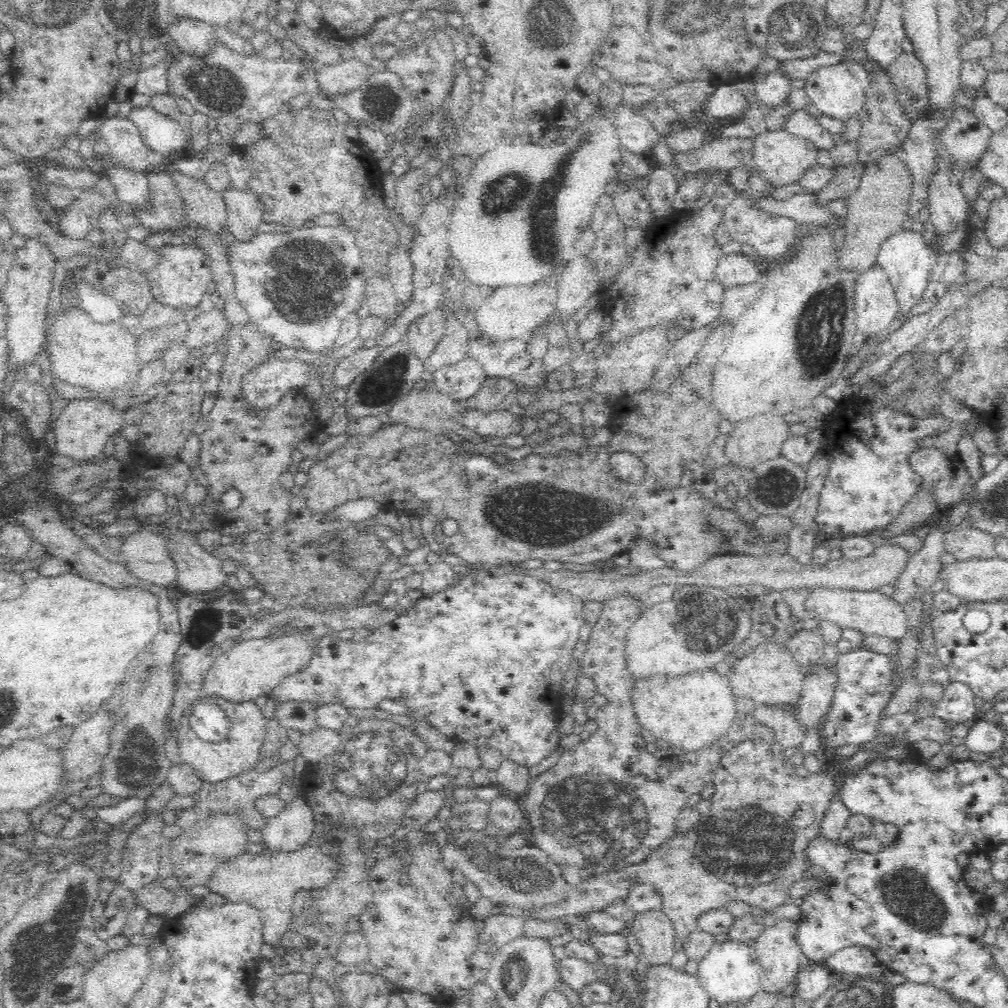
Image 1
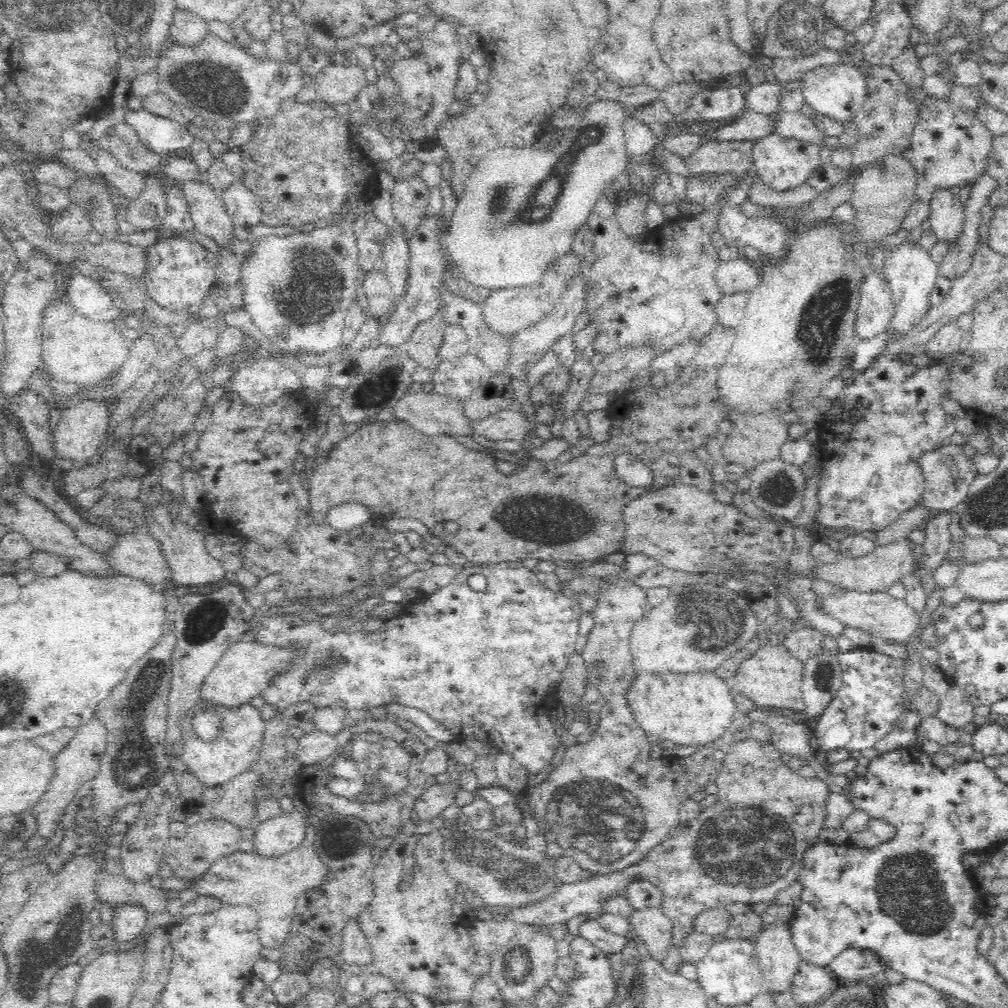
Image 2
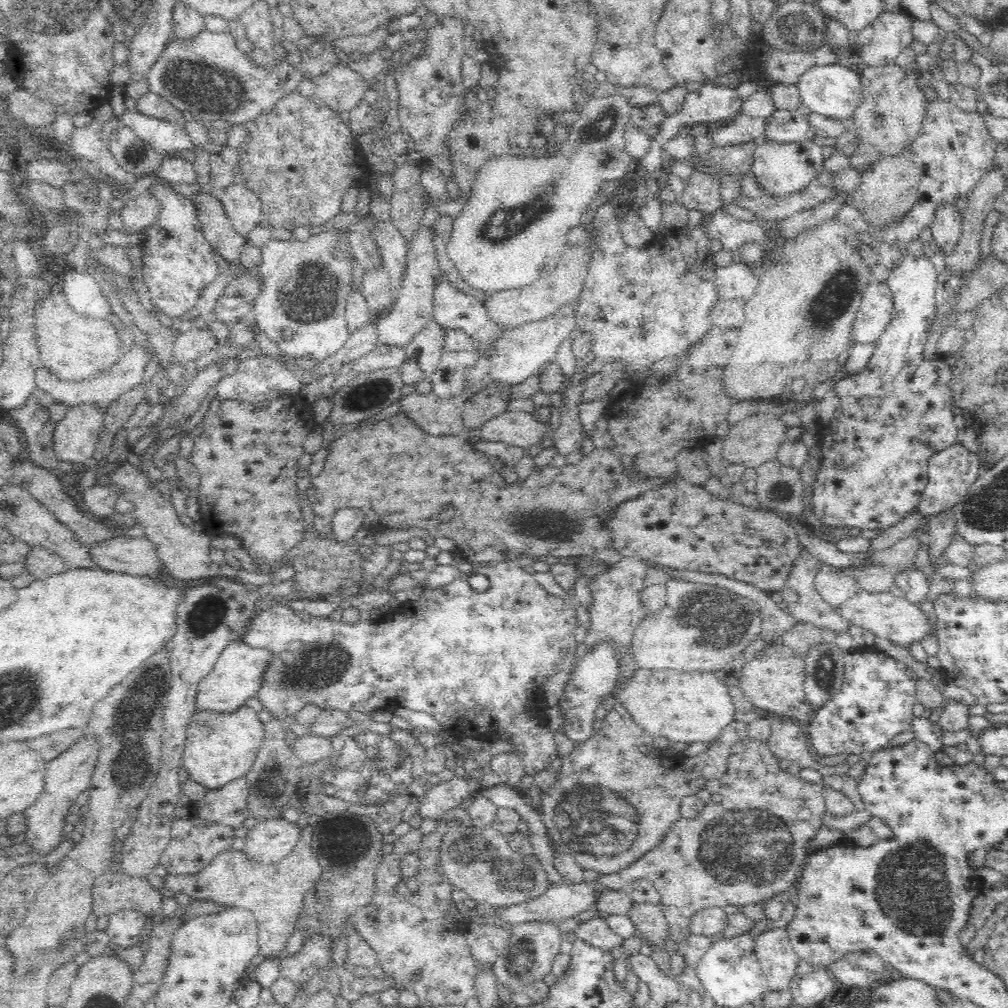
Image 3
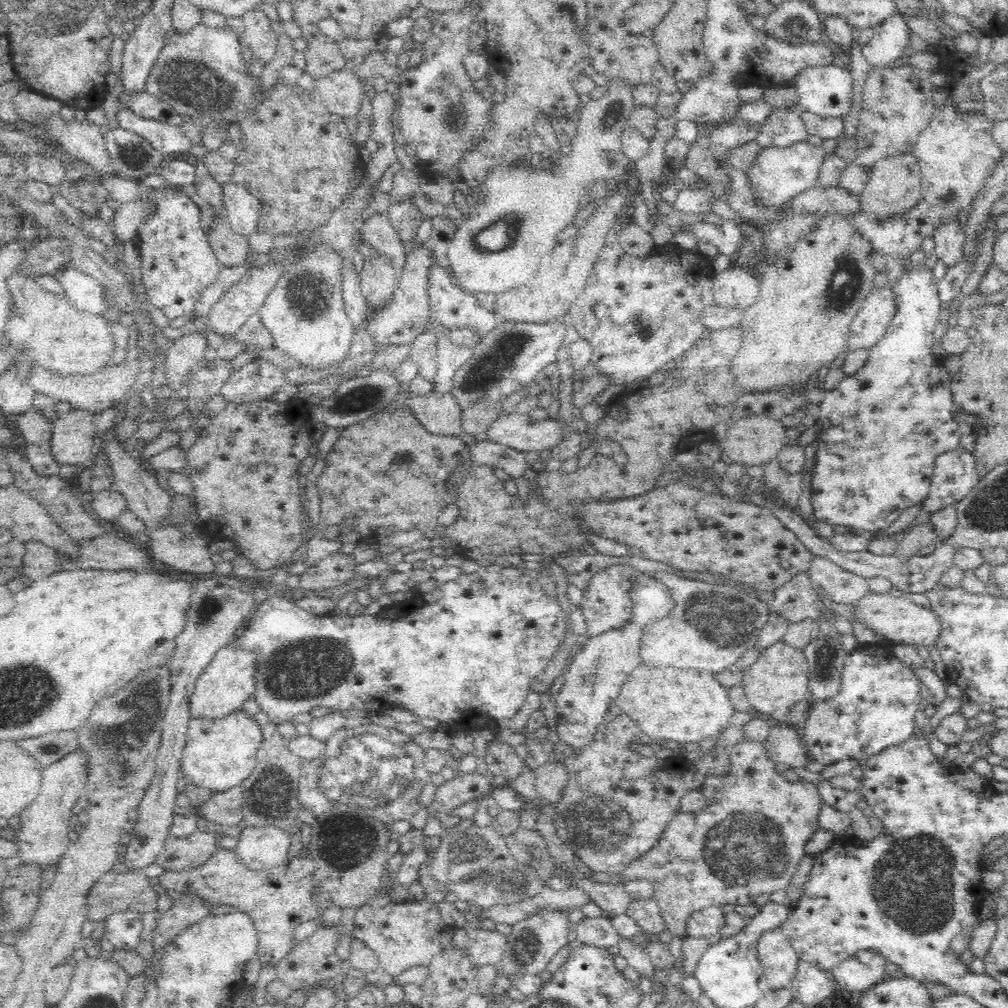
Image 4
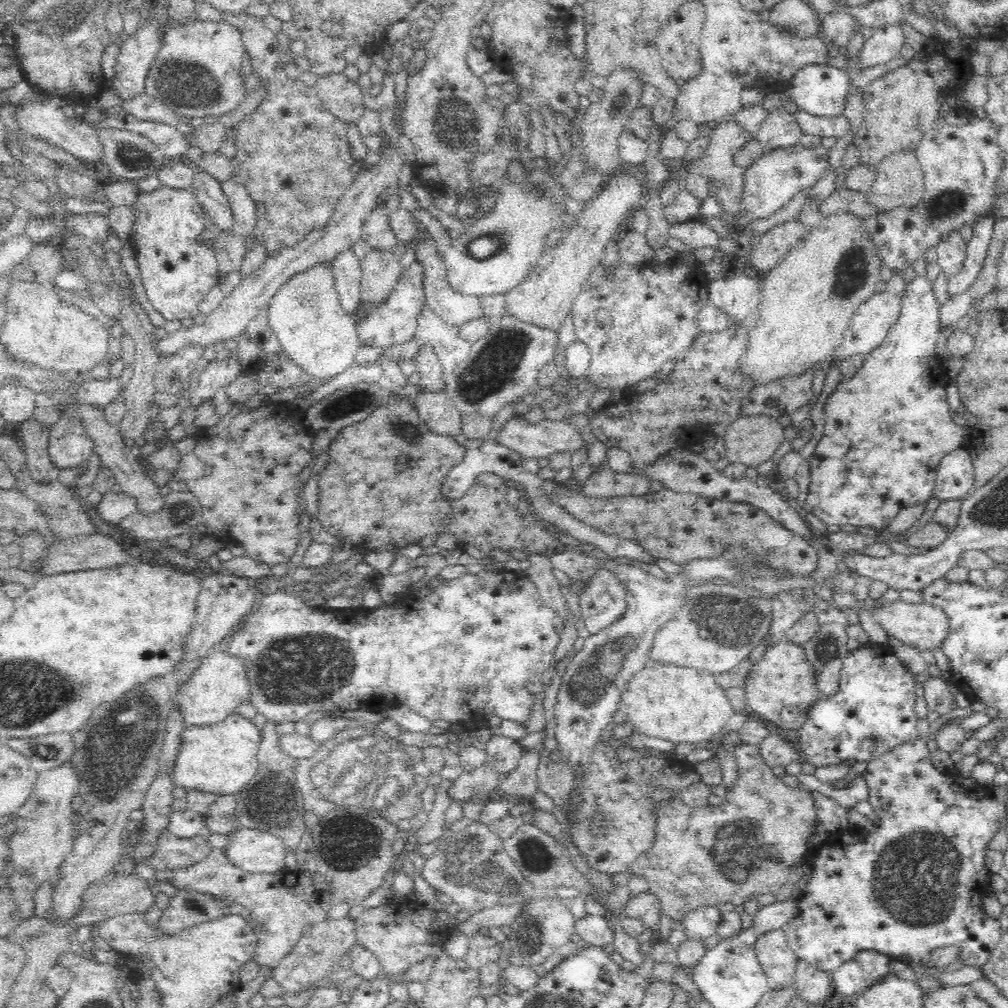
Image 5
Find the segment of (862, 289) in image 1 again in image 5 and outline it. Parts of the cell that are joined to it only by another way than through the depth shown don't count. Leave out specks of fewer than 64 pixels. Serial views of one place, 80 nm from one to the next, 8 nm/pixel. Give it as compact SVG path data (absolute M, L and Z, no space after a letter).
M874 292L872 298L862 303L846 330L842 346L834 359L845 359L852 354L868 354L884 343L890 326L900 314L900 296L892 292Z

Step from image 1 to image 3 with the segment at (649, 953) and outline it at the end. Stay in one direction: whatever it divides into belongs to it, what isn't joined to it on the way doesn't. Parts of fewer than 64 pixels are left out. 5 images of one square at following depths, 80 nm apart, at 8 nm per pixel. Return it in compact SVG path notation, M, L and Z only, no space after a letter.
M633 905L627 914L634 923L635 931L639 932L643 942L662 946L671 938L670 923L658 905Z

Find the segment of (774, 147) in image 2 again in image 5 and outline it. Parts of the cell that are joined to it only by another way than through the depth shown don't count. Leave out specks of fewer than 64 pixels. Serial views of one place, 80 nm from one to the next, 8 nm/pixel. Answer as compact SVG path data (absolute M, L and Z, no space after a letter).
M796 143L788 148L771 149L760 155L760 158L745 169L745 210L748 210L754 219L767 218L782 206L786 206L800 192L812 190L812 186L816 185L829 164L828 151L821 144L805 148L802 143Z

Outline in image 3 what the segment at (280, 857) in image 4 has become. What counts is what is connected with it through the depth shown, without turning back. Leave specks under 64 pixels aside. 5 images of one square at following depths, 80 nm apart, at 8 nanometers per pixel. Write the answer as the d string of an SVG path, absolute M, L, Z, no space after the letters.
M283 817L259 820L245 838L244 850L250 858L268 864L288 856L303 836L297 822L292 824Z

